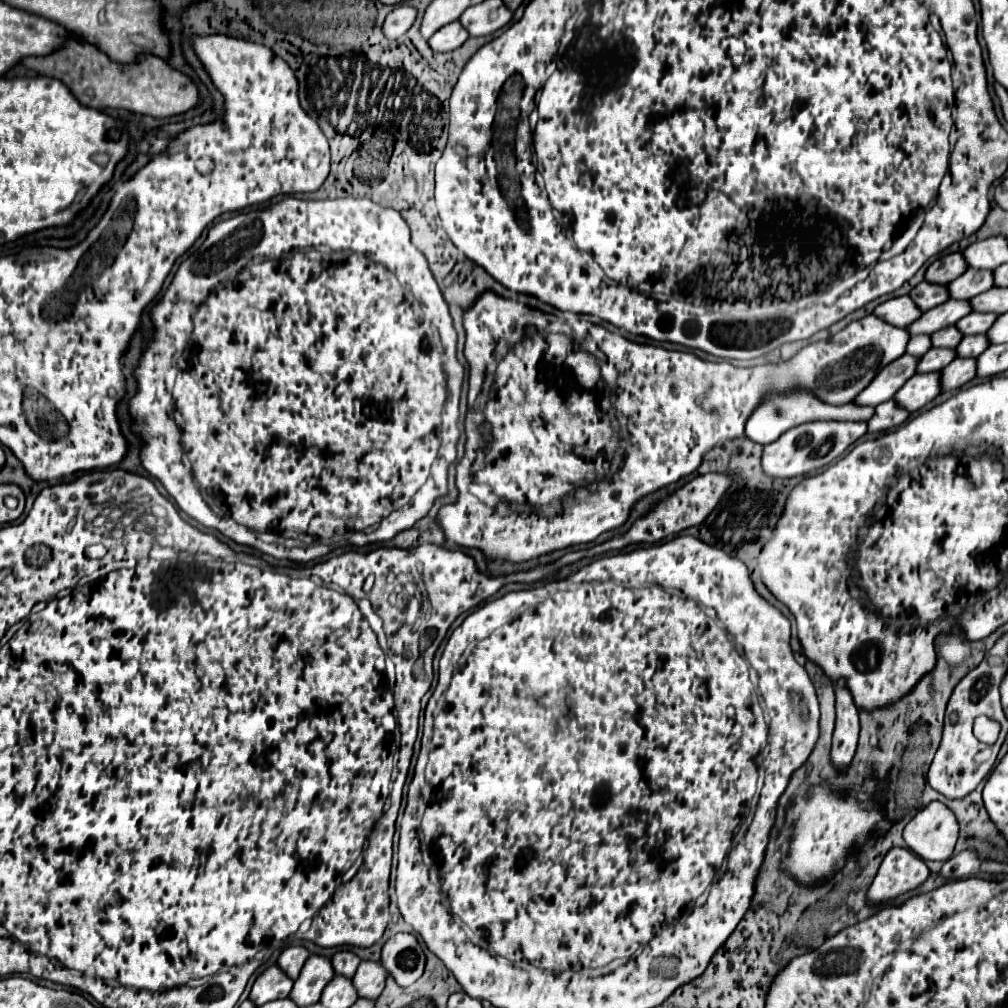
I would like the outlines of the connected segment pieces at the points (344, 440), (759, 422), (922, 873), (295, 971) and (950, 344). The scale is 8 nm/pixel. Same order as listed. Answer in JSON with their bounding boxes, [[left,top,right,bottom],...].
[[130,192,464,562],[746,392,874,444],[866,848,930,906],[276,946,310,980],[930,326,962,348]]

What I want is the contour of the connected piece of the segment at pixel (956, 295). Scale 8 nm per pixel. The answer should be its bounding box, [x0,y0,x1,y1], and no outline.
[948,270,992,300]

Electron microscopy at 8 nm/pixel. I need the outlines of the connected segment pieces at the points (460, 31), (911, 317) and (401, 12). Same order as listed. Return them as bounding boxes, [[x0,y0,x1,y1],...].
[[428,22,468,52],[872,296,922,328],[382,4,416,40]]

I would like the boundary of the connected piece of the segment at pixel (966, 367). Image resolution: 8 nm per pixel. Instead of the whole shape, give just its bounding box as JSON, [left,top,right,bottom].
[940,358,976,392]

